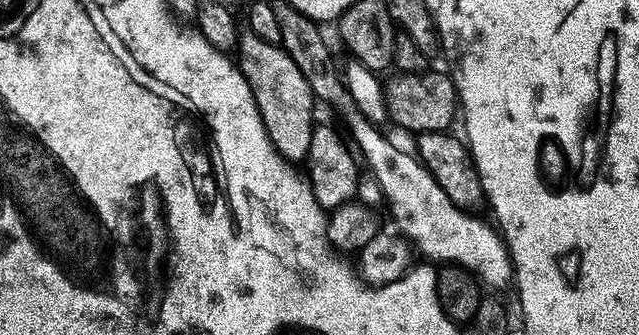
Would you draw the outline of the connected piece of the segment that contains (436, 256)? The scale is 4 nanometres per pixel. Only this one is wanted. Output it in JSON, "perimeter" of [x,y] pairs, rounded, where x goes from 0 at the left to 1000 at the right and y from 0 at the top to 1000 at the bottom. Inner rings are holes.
{"perimeter":[[[556,340],[556,364],[548,364],[541,385],[551,376],[556,388],[546,400],[548,421],[563,433],[567,481],[574,484],[573,499],[587,519],[604,612],[612,612],[612,639],[624,672],[623,696],[642,716],[654,755],[657,746],[668,767],[664,773],[681,788],[726,794],[757,857],[787,854],[792,842],[795,851],[801,839],[803,797],[793,725],[773,684],[768,690],[753,654],[743,651],[750,645],[739,645],[712,615],[654,469],[623,448],[609,415],[599,412],[593,391],[598,385],[570,340]]]}

